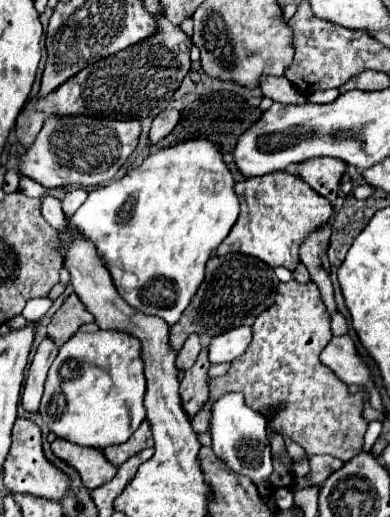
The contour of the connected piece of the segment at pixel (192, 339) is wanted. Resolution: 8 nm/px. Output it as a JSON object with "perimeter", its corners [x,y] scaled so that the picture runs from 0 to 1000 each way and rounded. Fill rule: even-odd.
{"perimeter":[[[487,646],[482,658],[472,662],[467,677],[456,681],[451,708],[456,708],[462,716],[492,712],[497,700],[503,700],[503,692],[508,692],[508,685],[513,685],[513,654],[508,654],[508,646]]]}

